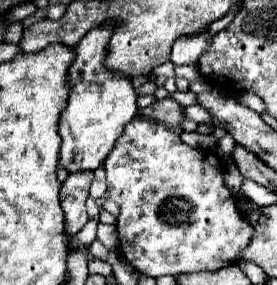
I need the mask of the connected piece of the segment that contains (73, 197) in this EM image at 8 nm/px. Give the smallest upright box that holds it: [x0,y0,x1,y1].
[61,172,93,234]

